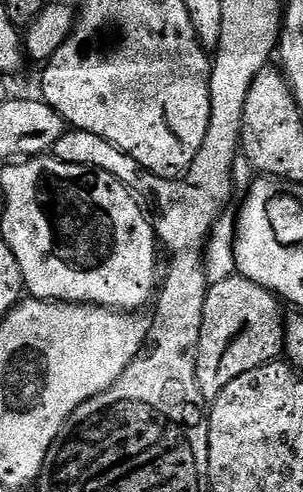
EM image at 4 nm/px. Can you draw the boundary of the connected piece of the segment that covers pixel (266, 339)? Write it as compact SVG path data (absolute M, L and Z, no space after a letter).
M233 276L209 285L206 304L202 308L202 332L196 357L201 399L217 398L222 388L226 388L230 380L238 380L242 372L250 372L281 357L286 318L280 315L280 306L281 299L249 278Z

